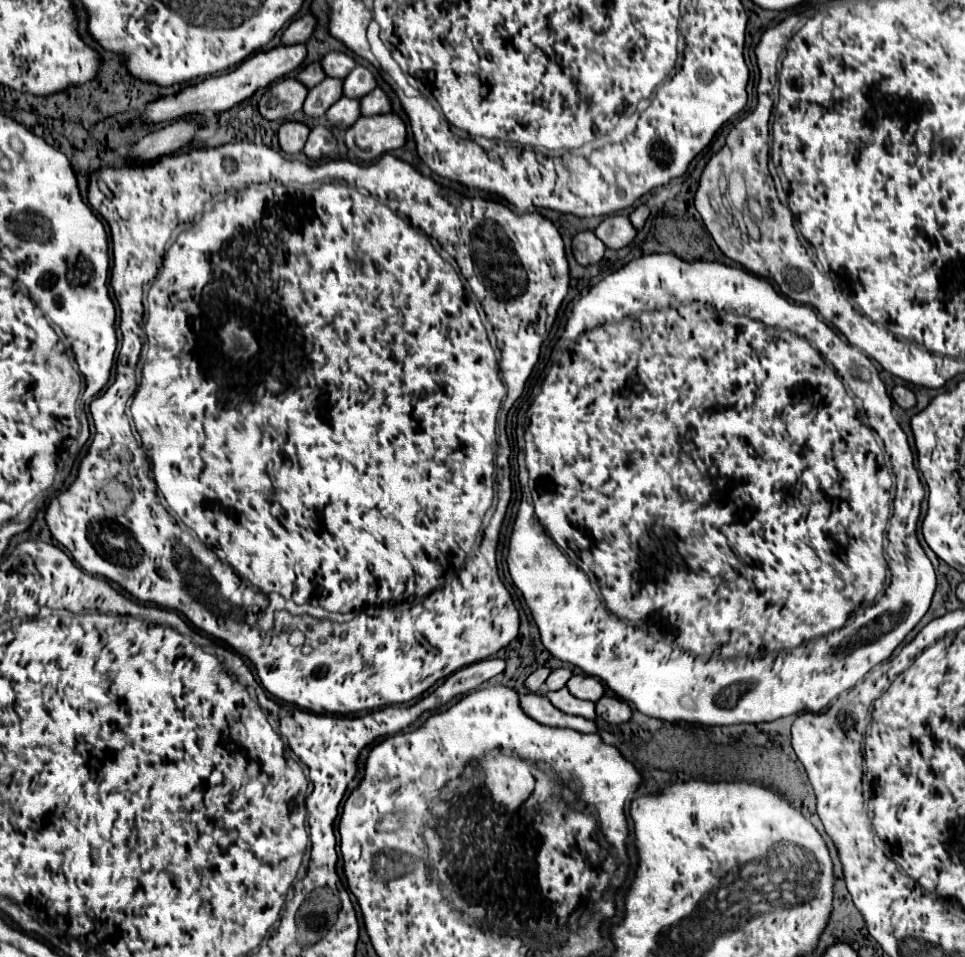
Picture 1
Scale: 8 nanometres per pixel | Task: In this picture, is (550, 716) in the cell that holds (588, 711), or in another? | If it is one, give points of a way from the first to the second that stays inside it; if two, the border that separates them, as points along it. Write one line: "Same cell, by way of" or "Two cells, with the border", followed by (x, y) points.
Two cells, with the border (544, 696), (558, 710), (574, 716), (583, 716), (588, 720), (594, 721)

